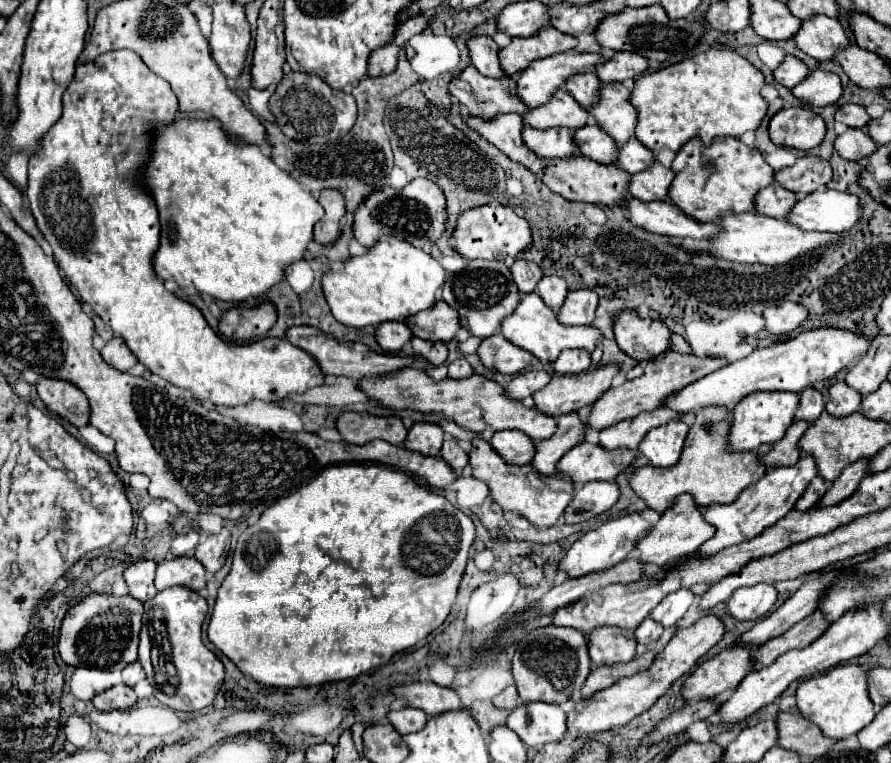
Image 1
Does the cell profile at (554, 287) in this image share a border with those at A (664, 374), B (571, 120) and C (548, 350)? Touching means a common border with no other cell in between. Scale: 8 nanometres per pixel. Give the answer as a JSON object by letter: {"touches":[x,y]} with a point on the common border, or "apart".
{"A":"apart","B":"apart","C":{"touches":[543,301]}}

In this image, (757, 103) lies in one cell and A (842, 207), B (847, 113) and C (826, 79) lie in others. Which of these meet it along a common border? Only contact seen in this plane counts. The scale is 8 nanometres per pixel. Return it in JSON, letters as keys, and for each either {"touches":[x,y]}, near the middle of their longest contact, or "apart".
{"A":"apart","B":"apart","C":"apart"}

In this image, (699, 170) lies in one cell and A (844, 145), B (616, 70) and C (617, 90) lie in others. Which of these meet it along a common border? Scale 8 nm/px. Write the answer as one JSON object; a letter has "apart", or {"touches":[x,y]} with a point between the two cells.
{"A":"apart","B":"apart","C":"apart"}

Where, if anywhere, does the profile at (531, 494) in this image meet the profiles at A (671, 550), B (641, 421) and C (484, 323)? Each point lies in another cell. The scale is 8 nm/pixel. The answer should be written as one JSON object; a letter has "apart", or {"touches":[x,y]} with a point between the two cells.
{"A":"apart","B":"apart","C":"apart"}

